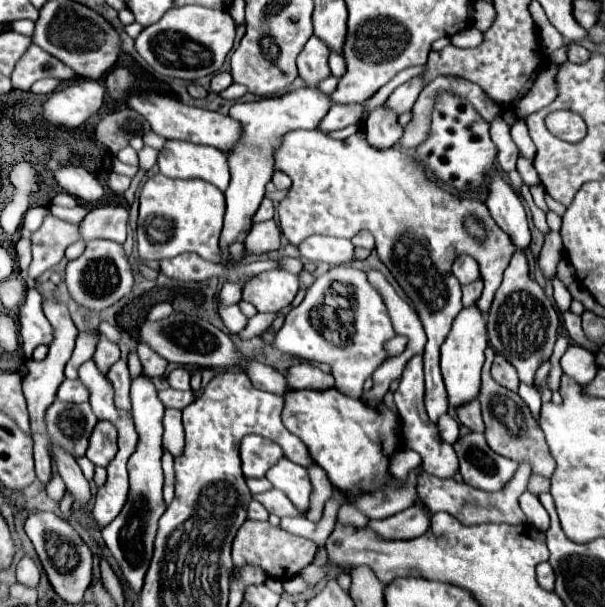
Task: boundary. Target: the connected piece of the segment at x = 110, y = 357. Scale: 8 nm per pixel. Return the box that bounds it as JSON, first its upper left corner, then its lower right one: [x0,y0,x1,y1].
[94,337,120,375]

